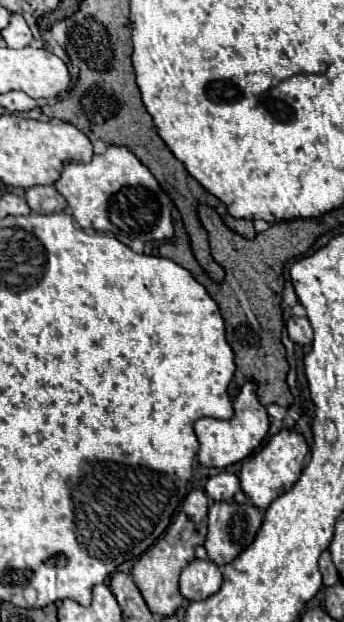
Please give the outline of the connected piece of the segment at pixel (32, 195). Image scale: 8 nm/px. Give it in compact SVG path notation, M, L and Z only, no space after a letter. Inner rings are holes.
M33 186L25 192L25 200L29 202L31 210L39 214L67 210L67 200L55 190L55 186Z

